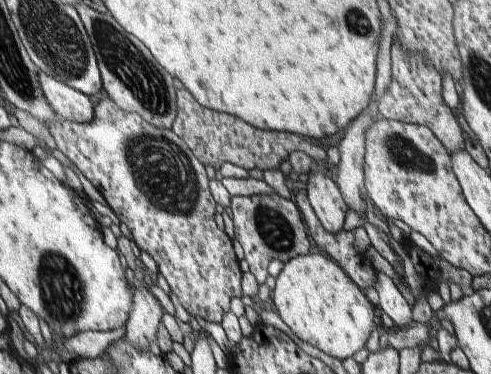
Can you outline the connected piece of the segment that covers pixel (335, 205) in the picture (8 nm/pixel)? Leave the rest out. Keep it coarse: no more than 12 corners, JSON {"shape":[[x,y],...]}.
{"shape":[[324,170],[311,171],[303,189],[328,232],[346,216],[341,189]]}

